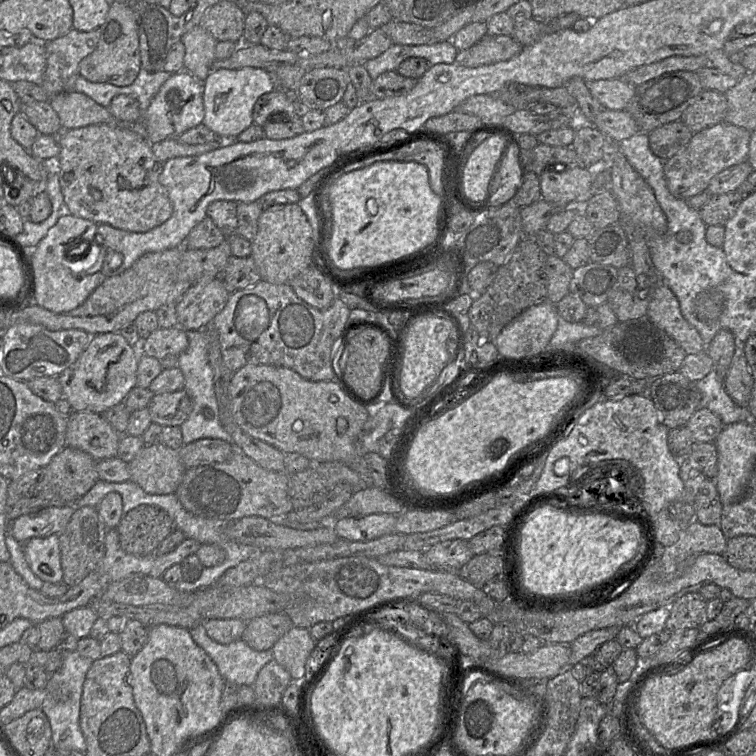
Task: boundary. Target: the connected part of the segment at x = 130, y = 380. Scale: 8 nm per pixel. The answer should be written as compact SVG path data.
M118 332L93 335L78 359L57 376L65 398L73 411L102 414L122 403L137 386L136 372L139 348L129 345Z

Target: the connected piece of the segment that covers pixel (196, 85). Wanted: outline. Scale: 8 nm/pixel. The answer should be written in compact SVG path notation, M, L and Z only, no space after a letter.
M186 70L171 74L152 99L143 113L142 123L146 138L150 143L158 143L169 138L177 138L185 131L203 122L204 107L202 99L202 83Z

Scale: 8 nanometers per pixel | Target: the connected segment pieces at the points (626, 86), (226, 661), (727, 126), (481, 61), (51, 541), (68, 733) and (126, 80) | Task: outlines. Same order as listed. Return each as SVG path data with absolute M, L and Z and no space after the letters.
M612 78L589 82L588 88L603 108L625 110L635 94L636 86L622 78Z
M202 623L189 630L193 640L216 664L225 682L252 686L261 669L274 660L272 650L254 650L241 639L228 644L214 641Z
M727 121L693 133L689 143L664 162L664 173L670 192L678 198L688 199L707 187L711 179L733 165L748 159L751 132Z
M487 34L472 47L458 51L454 63L468 68L494 64L518 55L522 48L512 36Z
M59 534L45 538L34 537L22 544L26 561L38 578L54 584L63 582Z
M62 651L62 667L50 674L46 686L47 697L42 704L42 711L47 716L52 730L52 747L55 750L74 750L85 754L86 742L80 728L80 702L83 684L93 660L75 652Z
M112 2L95 51L80 63L79 75L89 82L129 86L141 70L139 35L134 12L130 6Z

